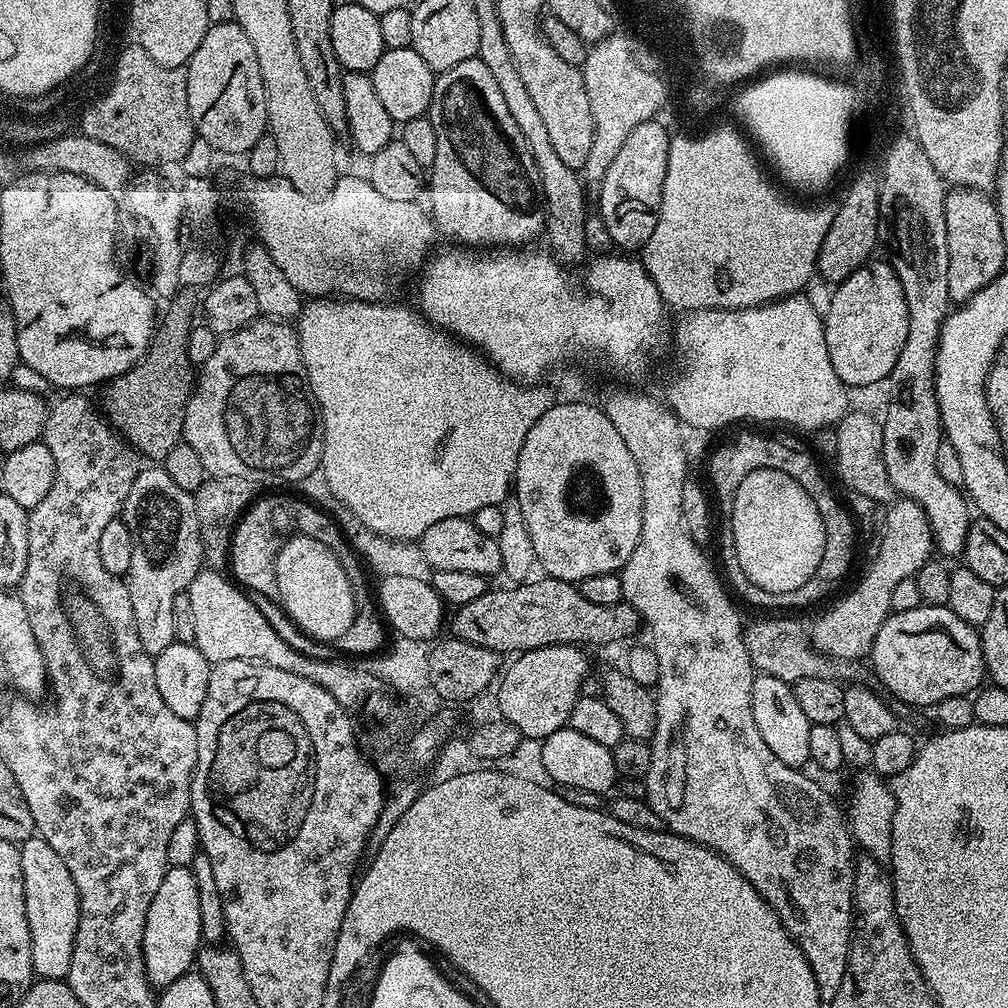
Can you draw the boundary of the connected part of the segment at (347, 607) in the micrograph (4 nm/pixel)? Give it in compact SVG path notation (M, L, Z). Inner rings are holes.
M292 534L285 539L280 547L280 553L276 559L276 596L284 603L288 616L308 636L316 640L332 640L338 642L342 634L346 634L350 622L356 617L356 603L351 592L350 581L346 573L339 565L338 558L327 549L322 542L313 540L299 534Z

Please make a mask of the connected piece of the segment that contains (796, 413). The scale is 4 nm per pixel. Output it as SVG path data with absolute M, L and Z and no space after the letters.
M797 294L794 296L786 296L782 300L775 300L772 304L763 304L757 308L715 308L714 310L698 310L697 312L685 312L679 317L680 321L675 321L674 324L674 343L676 342L676 352L680 355L680 376L676 376L668 384L668 397L666 403L678 419L681 425L692 428L724 428L727 424L736 424L739 420L773 420L776 424L793 424L796 428L810 428L809 430L817 430L819 428L826 428L829 426L836 426L843 419L845 413L849 411L848 395L849 389L838 378L838 374L834 374L834 366L830 363L830 350L826 350L826 338L824 337L824 322L822 319L821 309L816 309L810 301L807 300L807 295Z

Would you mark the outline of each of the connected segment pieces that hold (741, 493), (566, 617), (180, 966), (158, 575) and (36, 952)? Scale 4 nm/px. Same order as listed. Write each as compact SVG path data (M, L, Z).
M763 468L746 474L746 478L742 478L742 482L738 486L735 498L730 502L730 508L732 508L733 540L731 551L736 556L739 565L742 566L743 574L746 574L746 578L750 582L754 582L754 586L770 592L795 590L808 579L816 576L818 562L822 562L822 546L826 546L826 530L822 530L822 514L818 514L818 506L814 502L814 498L810 494L806 494L806 490L802 490L802 486L798 486L798 482L794 482L794 478L790 478L790 474L773 468Z
M547 574L541 577L541 580L532 578L508 588L493 587L482 594L482 598L455 609L450 616L451 635L474 646L494 650L497 654L519 654L555 644L589 646L616 644L619 640L631 641L631 636L642 628L634 606L626 602L601 606L598 602L582 598L579 587L573 581L559 580Z
M169 868L168 873L162 878L162 886L158 886L158 894L154 894L154 902L150 902L150 910L146 914L146 926L142 934L144 975L148 977L149 984L153 989L162 990L166 986L170 986L170 982L174 982L174 978L182 978L182 974L193 971L201 947L198 886L189 869Z
M144 466L134 478L134 486L130 486L130 494L126 494L122 505L122 519L130 530L130 538L134 542L134 554L130 557L130 570L126 577L130 602L134 606L134 626L138 634L138 642L142 642L142 650L146 650L148 655L154 658L159 652L166 650L166 646L177 643L174 598L188 591L191 580L204 564L196 498L193 493L178 486L162 466Z
M34 834L19 845L22 874L24 875L24 901L26 902L26 918L30 926L30 954L32 970L42 980L64 980L70 970L70 958L74 954L74 934L78 934L78 918L80 917L80 899L78 886L74 886L74 878L70 878L70 870L66 870L66 862L58 858L54 846L46 842L39 834Z

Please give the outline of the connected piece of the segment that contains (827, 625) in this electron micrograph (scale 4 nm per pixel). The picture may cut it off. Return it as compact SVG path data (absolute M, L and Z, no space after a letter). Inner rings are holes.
M896 498L887 505L884 525L880 528L880 545L872 565L864 572L864 577L837 602L828 608L816 621L810 624L810 639L813 648L835 660L863 661L874 646L874 638L892 612L890 597L898 582L915 577L925 562L933 559L932 527L918 502Z

